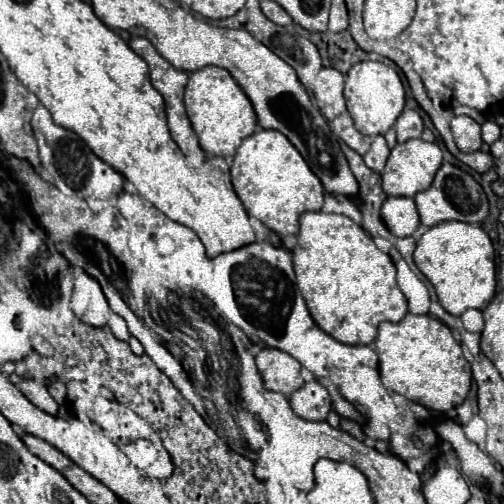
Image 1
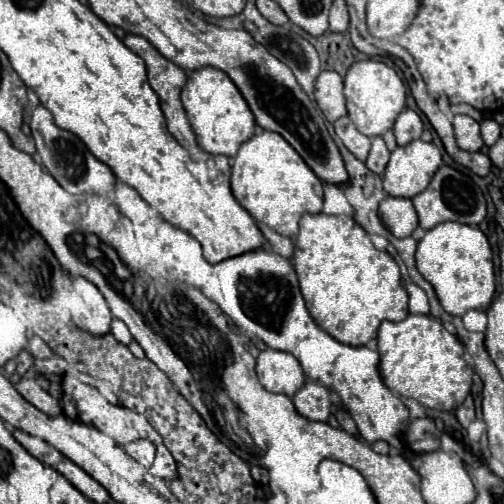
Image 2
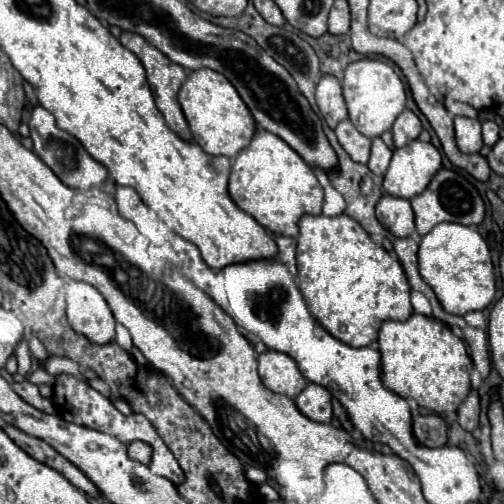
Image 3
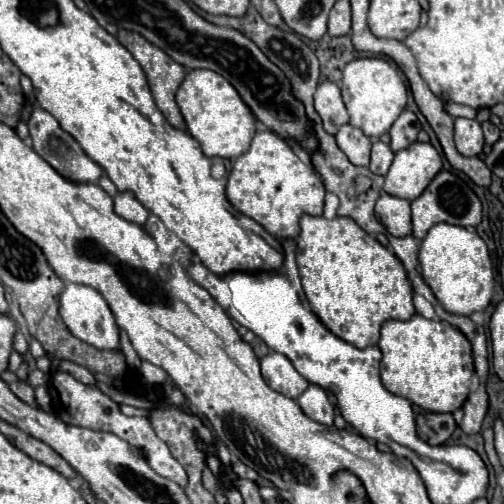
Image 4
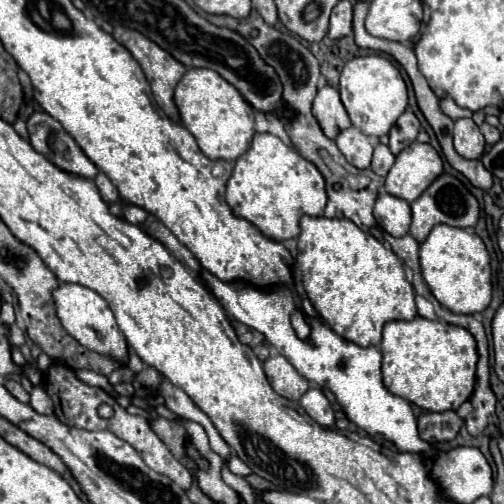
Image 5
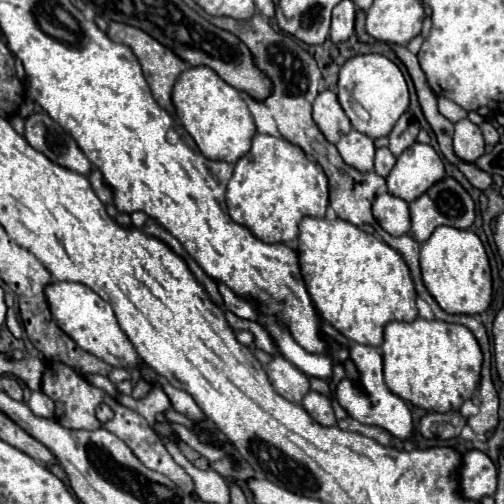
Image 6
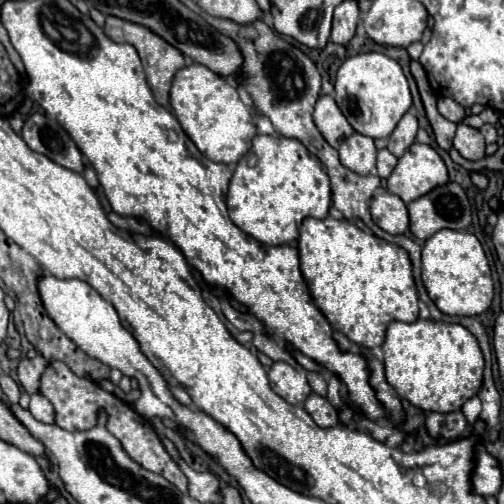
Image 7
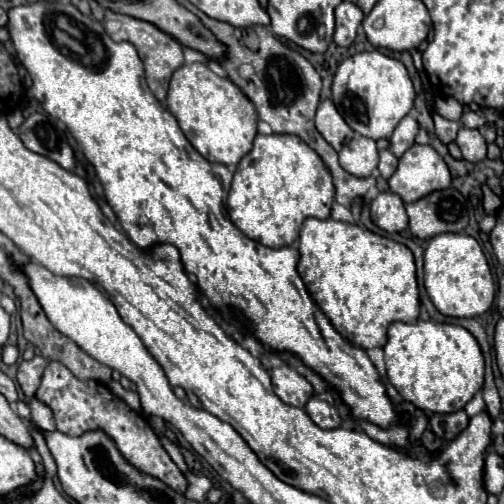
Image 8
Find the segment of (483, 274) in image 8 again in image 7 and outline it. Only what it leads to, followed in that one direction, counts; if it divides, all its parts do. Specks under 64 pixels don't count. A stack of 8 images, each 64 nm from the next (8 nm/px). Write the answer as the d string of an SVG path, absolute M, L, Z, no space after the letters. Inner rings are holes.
M440 230L422 248L422 282L440 312L448 316L478 316L494 298L494 282L488 258L478 238L470 232Z

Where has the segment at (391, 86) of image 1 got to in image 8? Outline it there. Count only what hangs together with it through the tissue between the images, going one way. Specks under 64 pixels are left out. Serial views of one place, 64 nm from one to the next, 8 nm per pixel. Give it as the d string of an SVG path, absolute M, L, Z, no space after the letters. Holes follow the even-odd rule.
M374 49L348 56L338 66L332 82L332 102L354 132L380 140L390 138L396 124L412 110L414 86L400 60Z

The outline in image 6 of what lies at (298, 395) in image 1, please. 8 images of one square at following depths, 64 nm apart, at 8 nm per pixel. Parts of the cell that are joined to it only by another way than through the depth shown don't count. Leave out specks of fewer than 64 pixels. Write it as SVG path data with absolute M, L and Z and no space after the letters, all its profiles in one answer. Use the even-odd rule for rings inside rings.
M308 392L302 400L302 406L312 416L312 420L316 420L320 426L334 426L336 424L336 416L334 416L328 396L322 396L318 392Z

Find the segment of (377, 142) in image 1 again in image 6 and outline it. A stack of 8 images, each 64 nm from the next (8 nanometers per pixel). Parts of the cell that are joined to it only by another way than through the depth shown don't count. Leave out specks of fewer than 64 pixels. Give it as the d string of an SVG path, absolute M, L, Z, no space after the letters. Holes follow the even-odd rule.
M380 148L376 150L376 166L374 166L374 172L382 178L386 178L390 174L390 170L394 168L396 164L396 158L392 156L392 152L388 148Z

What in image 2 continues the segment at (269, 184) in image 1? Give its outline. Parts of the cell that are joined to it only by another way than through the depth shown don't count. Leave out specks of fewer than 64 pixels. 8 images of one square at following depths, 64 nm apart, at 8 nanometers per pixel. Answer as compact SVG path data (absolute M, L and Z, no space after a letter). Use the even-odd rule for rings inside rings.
M262 130L238 150L232 164L232 194L256 222L262 222L282 236L294 238L304 212L322 212L322 180L308 168L300 154L276 132Z

